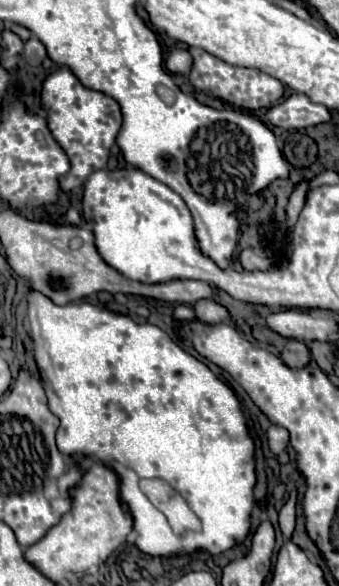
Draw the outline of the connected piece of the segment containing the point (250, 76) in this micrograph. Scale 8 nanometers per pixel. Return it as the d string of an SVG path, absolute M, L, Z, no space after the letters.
M193 49L193 69L189 73L189 81L197 91L203 91L205 95L217 97L229 105L235 105L239 109L257 111L271 107L277 99L283 97L283 83L279 79L269 77L263 71L257 69L223 69L223 61L209 55L203 49Z

